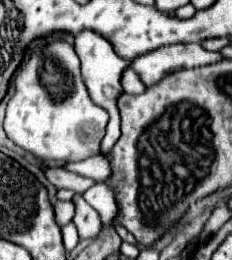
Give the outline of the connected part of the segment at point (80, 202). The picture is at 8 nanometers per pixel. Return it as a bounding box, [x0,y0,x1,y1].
[74,195,100,239]

